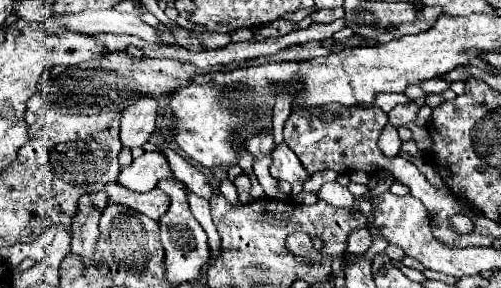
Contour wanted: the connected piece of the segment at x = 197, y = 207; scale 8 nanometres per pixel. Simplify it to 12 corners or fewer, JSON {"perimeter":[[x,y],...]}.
{"perimeter":[[189,191],[189,207],[209,237],[211,257],[219,257],[219,235],[211,221],[209,201]]}

